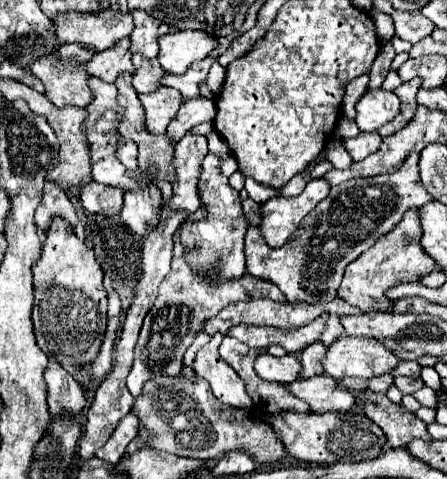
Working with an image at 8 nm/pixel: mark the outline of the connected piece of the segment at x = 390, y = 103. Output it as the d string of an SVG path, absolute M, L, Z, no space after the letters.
M384 89L366 91L356 105L356 125L360 131L378 131L400 111L400 99Z

